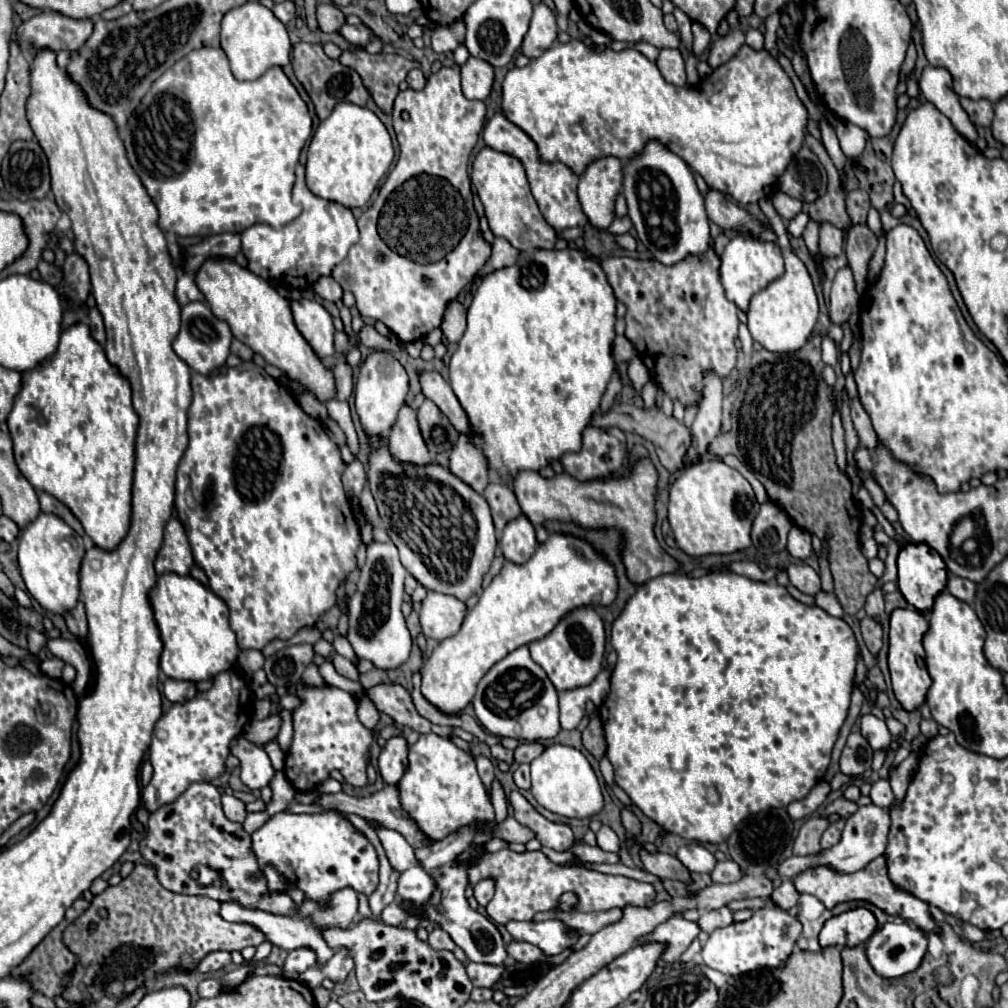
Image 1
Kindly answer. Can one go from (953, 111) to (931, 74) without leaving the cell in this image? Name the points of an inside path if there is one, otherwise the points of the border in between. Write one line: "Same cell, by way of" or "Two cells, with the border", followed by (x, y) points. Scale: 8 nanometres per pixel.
Same cell, by way of (955, 108)

